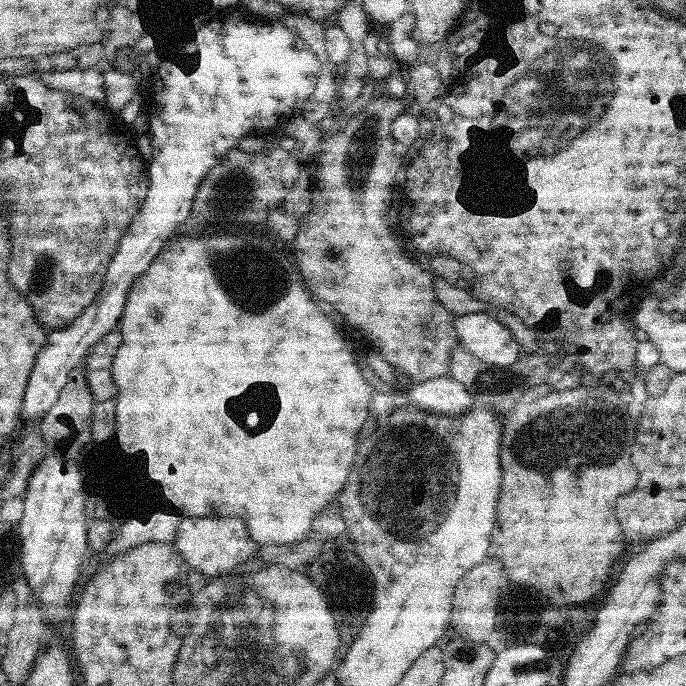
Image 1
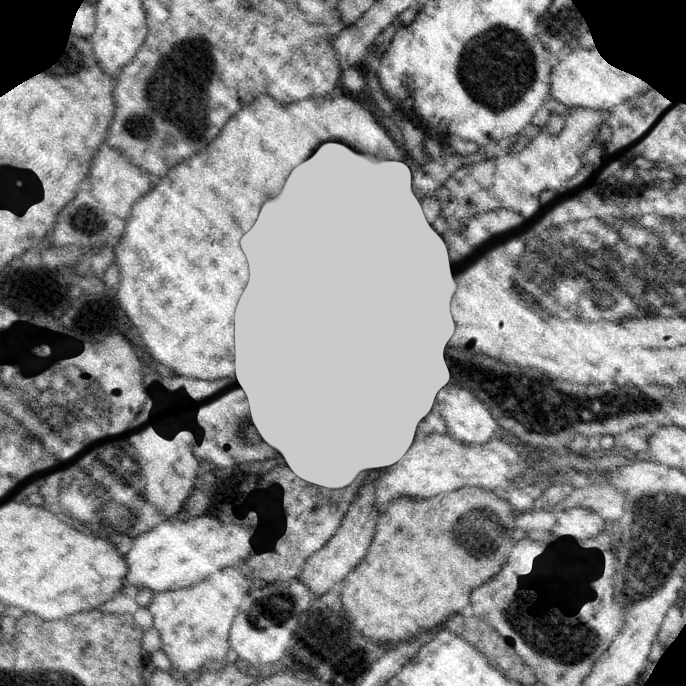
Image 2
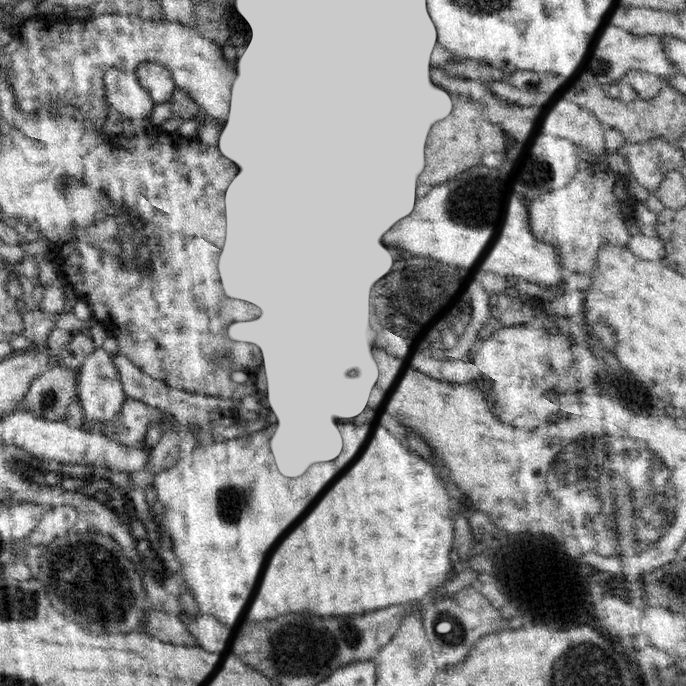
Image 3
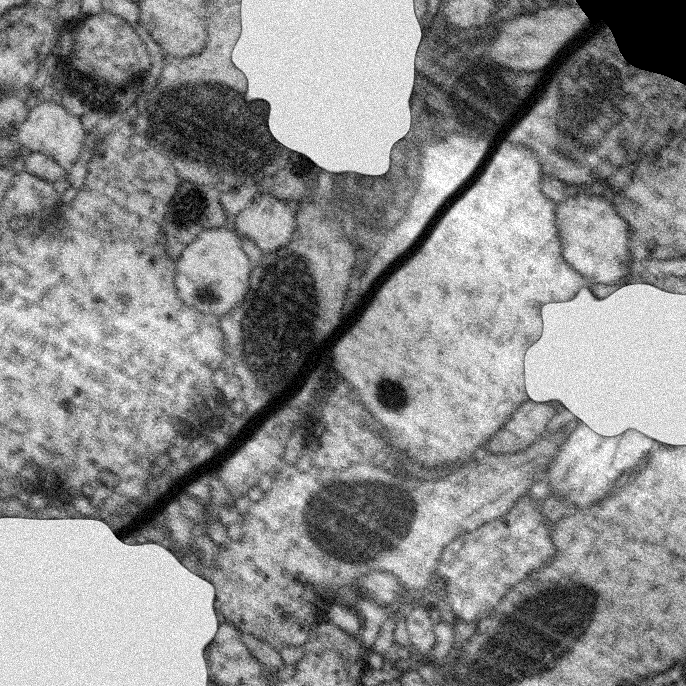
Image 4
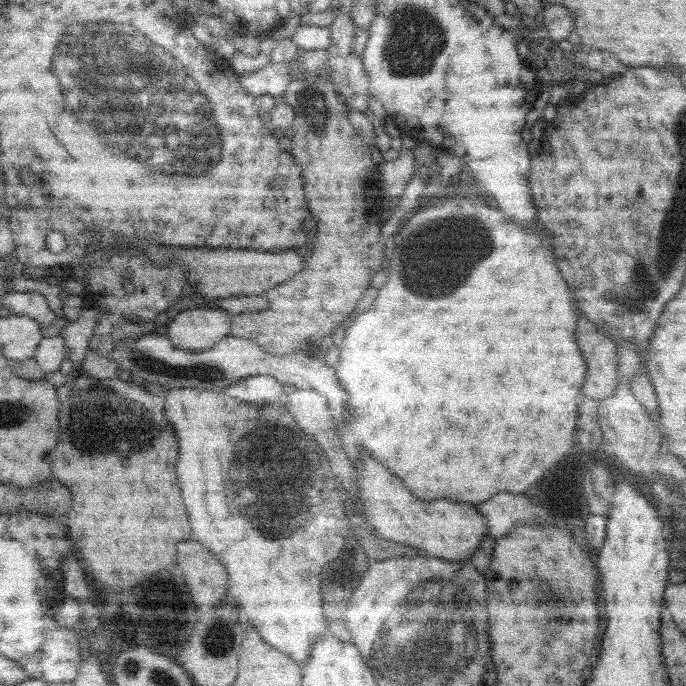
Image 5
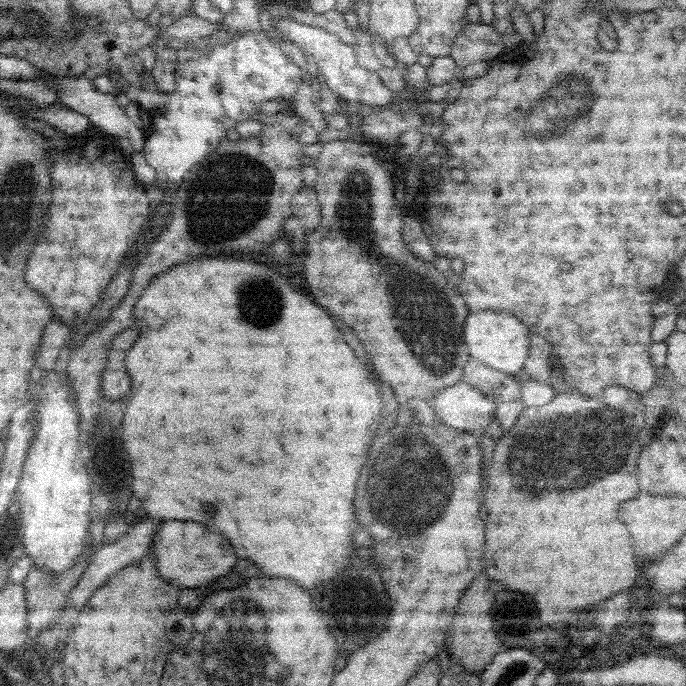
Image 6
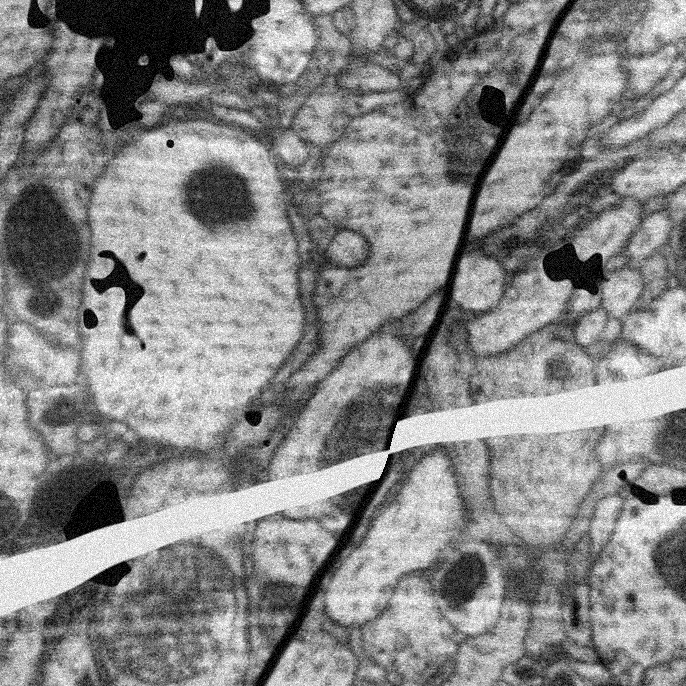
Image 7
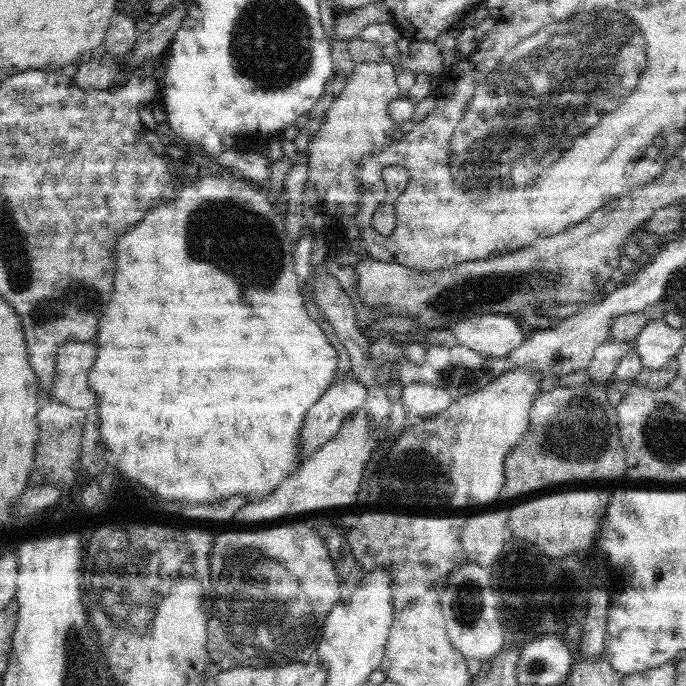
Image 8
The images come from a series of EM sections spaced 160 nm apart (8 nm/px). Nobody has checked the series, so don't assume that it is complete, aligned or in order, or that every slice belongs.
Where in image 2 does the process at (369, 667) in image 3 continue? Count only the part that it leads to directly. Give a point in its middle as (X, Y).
(121, 22)

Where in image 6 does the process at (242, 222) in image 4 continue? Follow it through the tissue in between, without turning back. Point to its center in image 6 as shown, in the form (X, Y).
(464, 407)

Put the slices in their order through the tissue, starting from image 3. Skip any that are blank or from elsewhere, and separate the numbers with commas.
3, 7, 2, 8, 5, 1, 6, 4

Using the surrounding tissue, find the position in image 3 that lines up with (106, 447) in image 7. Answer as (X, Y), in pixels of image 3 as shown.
(484, 569)

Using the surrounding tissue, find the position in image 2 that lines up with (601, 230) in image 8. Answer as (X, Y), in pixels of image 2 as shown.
(609, 411)

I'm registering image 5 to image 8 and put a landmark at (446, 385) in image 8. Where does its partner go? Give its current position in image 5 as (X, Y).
(240, 371)

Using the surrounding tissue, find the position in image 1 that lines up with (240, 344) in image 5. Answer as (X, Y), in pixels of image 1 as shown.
(445, 344)

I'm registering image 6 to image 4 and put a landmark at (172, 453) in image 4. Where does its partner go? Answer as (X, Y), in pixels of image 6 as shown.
(452, 165)

